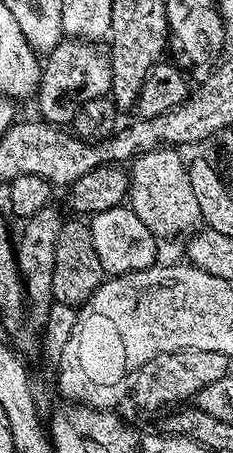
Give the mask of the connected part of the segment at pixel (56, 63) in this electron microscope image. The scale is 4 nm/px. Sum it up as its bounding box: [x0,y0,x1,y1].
[35,39,112,125]

